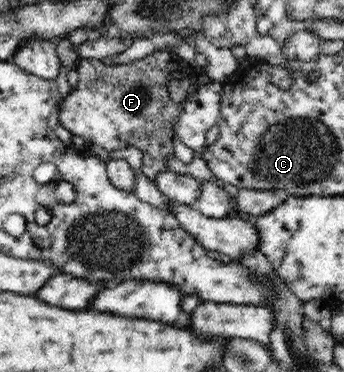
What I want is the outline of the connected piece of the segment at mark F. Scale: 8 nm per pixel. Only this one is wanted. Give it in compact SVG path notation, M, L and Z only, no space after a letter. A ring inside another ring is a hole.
M169 50L154 51L141 60L116 66L106 65L96 59L80 59L76 69L79 74L78 84L57 106L59 122L72 135L83 137L90 146L102 146L106 151L139 148L143 153L141 170L153 180L157 177L157 172L165 170L167 156L175 156L173 136L181 106L171 100L167 84L171 80L181 80L187 76L195 83L202 72L199 67L200 65L196 67L192 62L183 61Z

